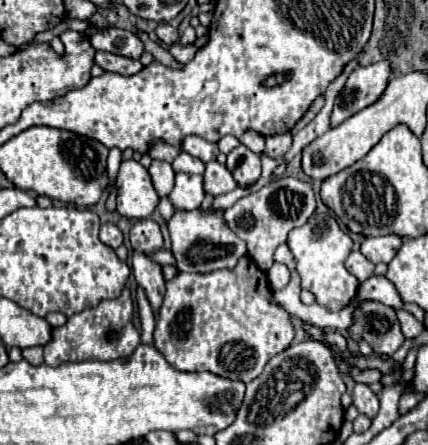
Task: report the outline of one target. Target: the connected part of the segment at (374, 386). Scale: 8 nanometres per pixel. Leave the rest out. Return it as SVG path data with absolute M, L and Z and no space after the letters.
M366 369L366 373L350 373L356 383L368 385L376 395L382 393L382 385L378 385L378 369Z

